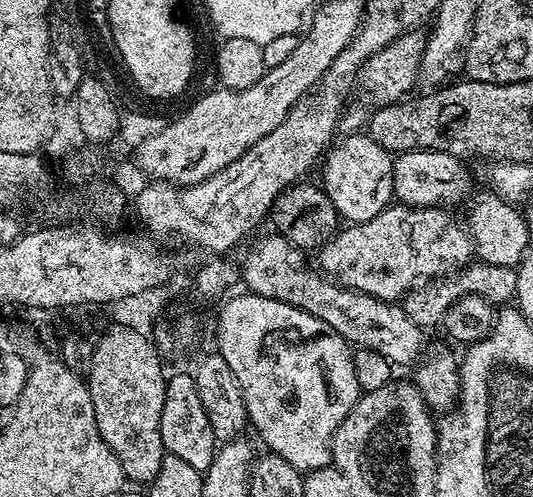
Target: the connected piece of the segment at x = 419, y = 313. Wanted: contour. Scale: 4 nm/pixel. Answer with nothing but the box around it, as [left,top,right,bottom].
[402,261,517,329]

